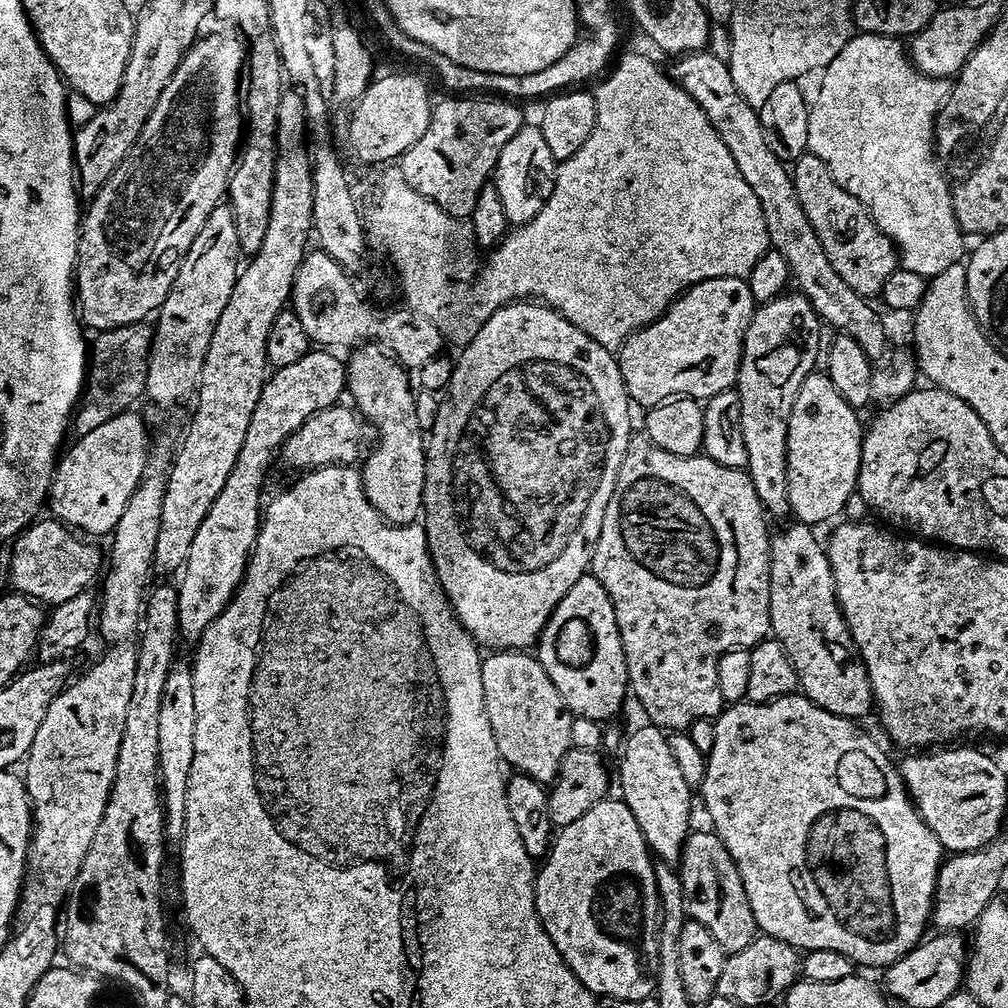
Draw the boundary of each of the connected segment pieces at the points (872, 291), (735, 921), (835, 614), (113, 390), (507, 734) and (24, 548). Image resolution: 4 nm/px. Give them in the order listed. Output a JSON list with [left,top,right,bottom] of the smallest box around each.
[[791,150,898,297],[678,831,758,954],[770,522,874,718],[74,323,152,436],[480,650,574,786],[8,518,102,606]]

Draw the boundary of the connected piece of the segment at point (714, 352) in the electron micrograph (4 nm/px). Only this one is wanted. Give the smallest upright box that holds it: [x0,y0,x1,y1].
[618,276,757,410]

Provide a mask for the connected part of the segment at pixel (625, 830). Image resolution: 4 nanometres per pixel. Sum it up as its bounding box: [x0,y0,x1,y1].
[536,798,660,1000]

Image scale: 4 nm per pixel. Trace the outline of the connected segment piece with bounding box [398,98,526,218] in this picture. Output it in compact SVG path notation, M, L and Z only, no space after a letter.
M504 98L490 99L494 100L444 100L441 104L439 101L433 107L432 121L426 134L422 134L422 138L418 138L418 142L414 142L414 146L410 146L410 150L406 150L398 161L398 167L404 171L401 172L402 179L434 201L449 216L471 217L479 192L496 171L496 159L502 146L506 146L506 142L510 142L510 138L514 138L514 134L525 127L523 114L514 105L507 104L512 102Z

